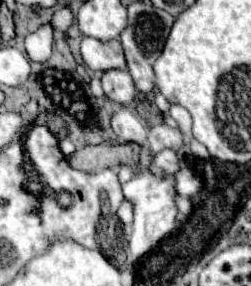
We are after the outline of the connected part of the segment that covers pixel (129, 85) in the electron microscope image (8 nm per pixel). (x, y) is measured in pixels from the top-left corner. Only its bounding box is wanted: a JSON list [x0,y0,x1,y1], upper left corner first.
[102,70,136,106]

